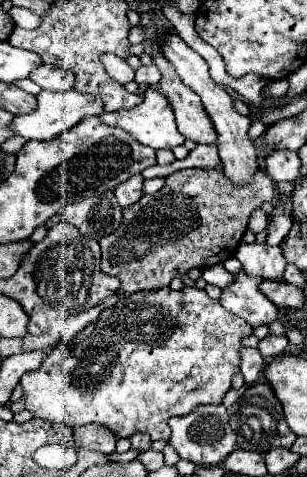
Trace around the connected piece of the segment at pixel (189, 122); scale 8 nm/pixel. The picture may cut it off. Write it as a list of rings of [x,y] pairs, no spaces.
[[[155,53],[153,63],[163,75],[161,89],[175,111],[181,135],[195,141],[197,145],[217,145],[217,131],[213,131],[213,121],[209,119],[209,115],[205,115],[205,107],[201,107],[201,99],[197,99],[197,93],[181,83],[177,71],[173,71],[173,65],[163,55]]]

